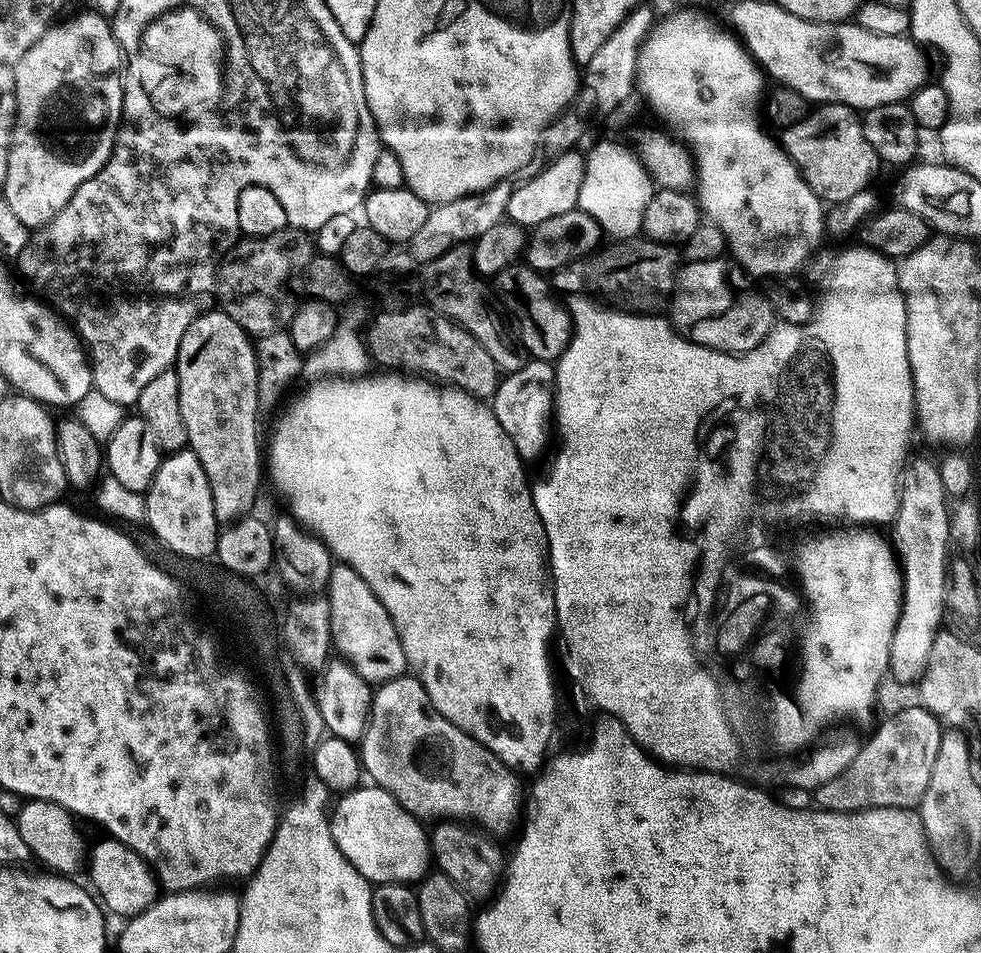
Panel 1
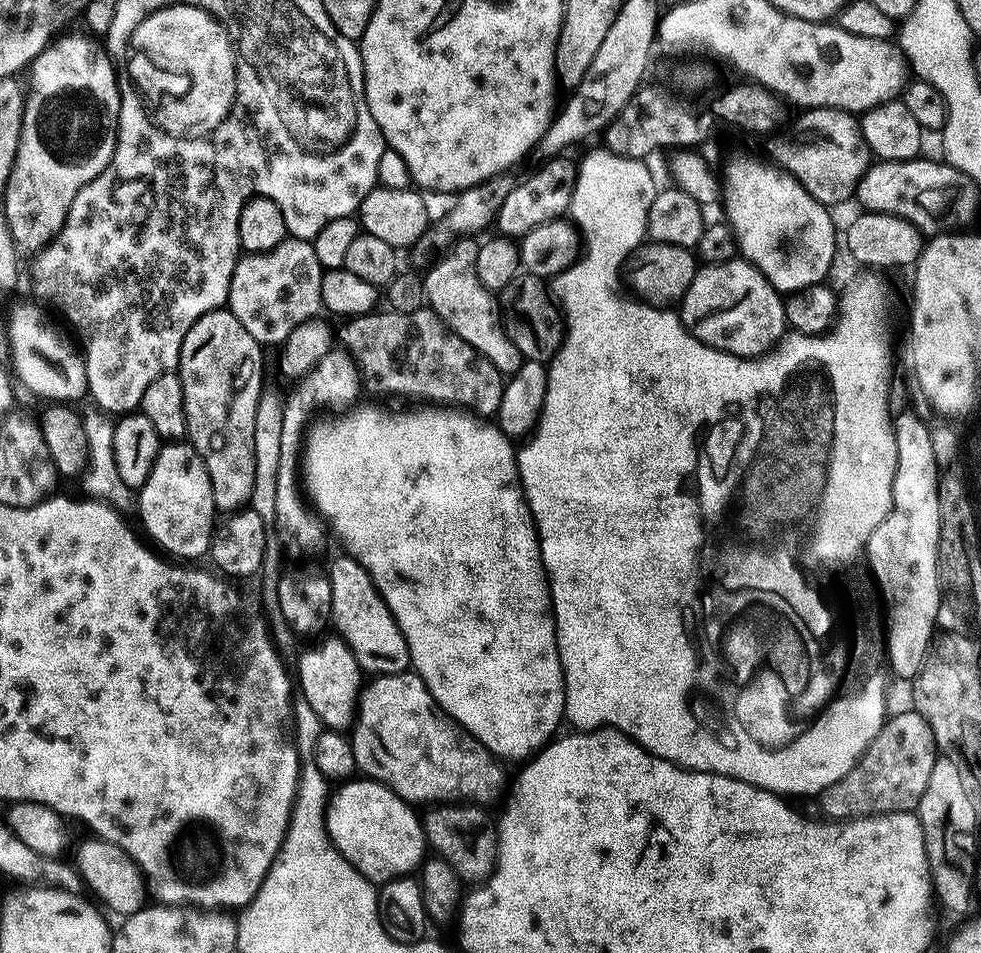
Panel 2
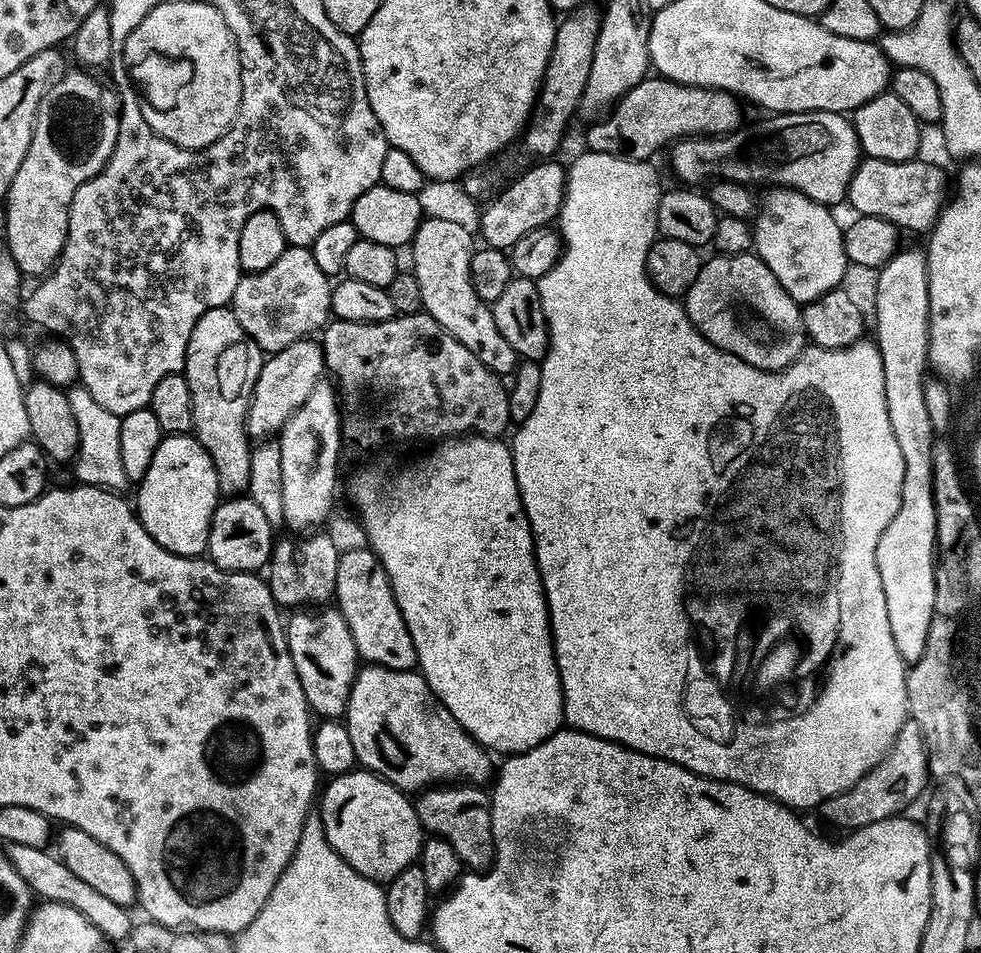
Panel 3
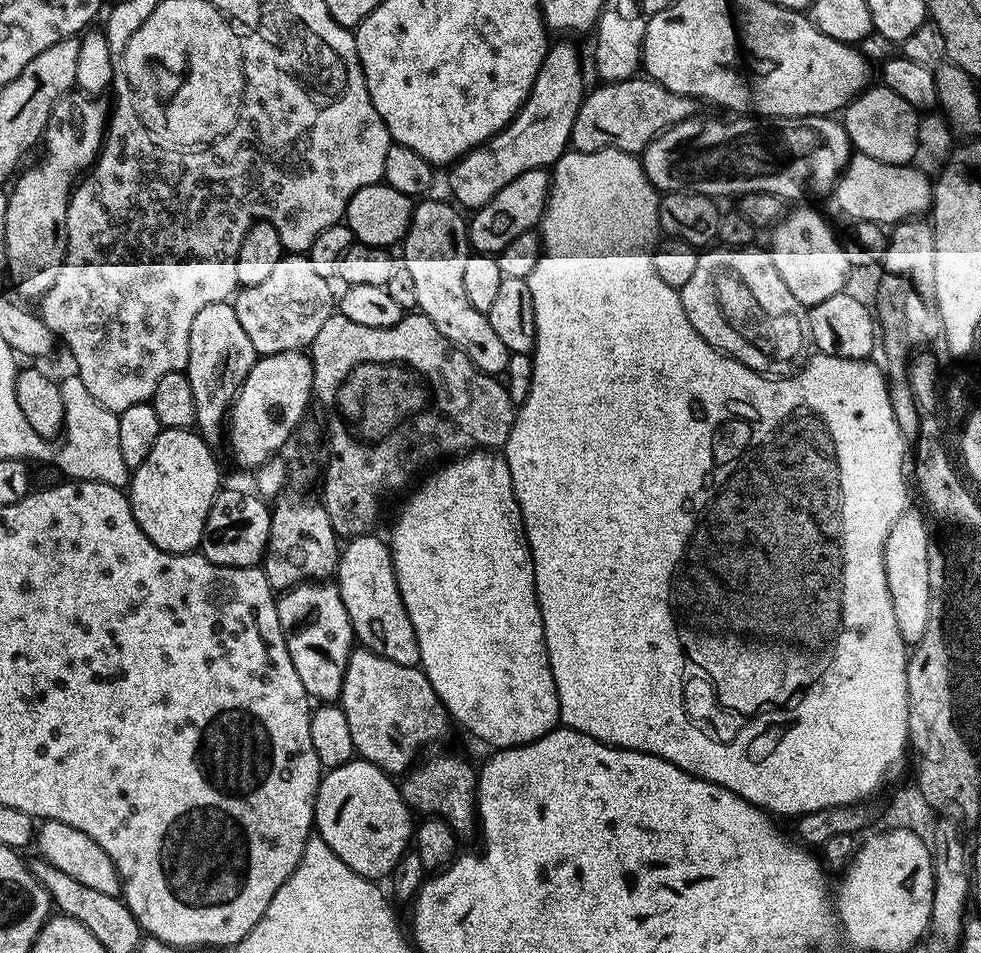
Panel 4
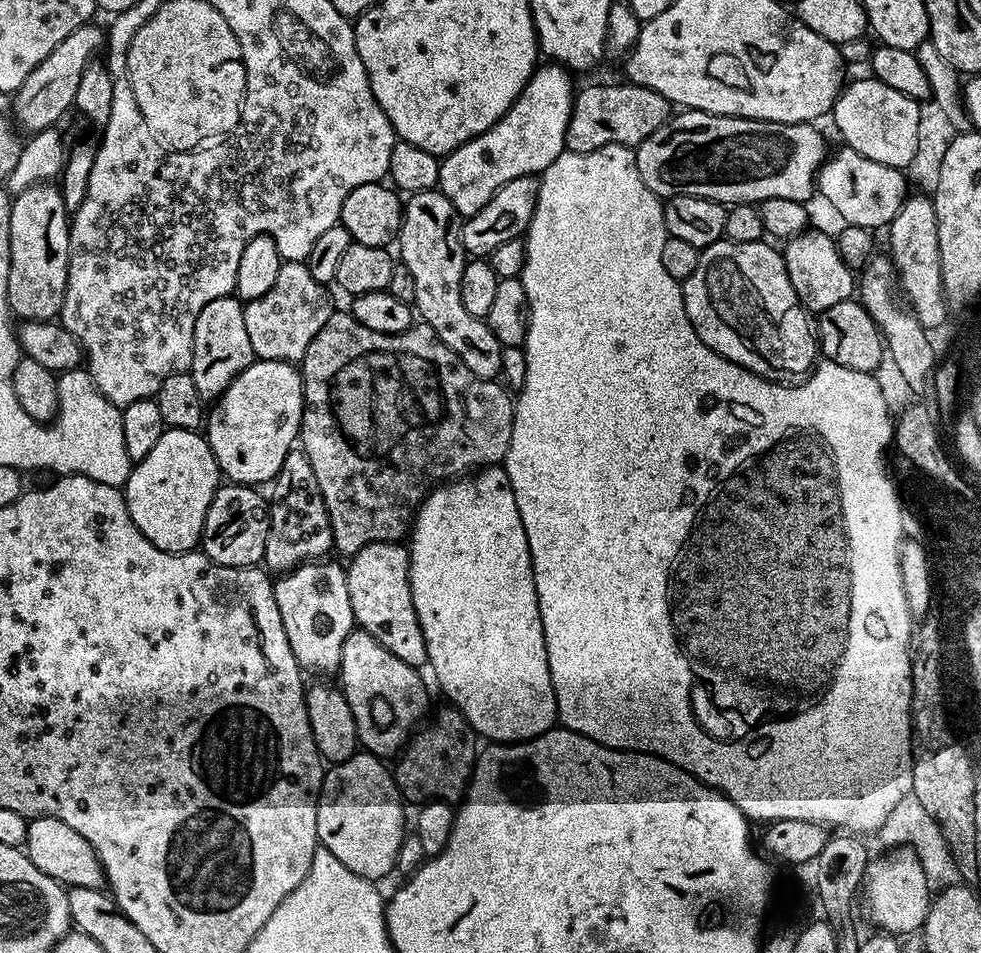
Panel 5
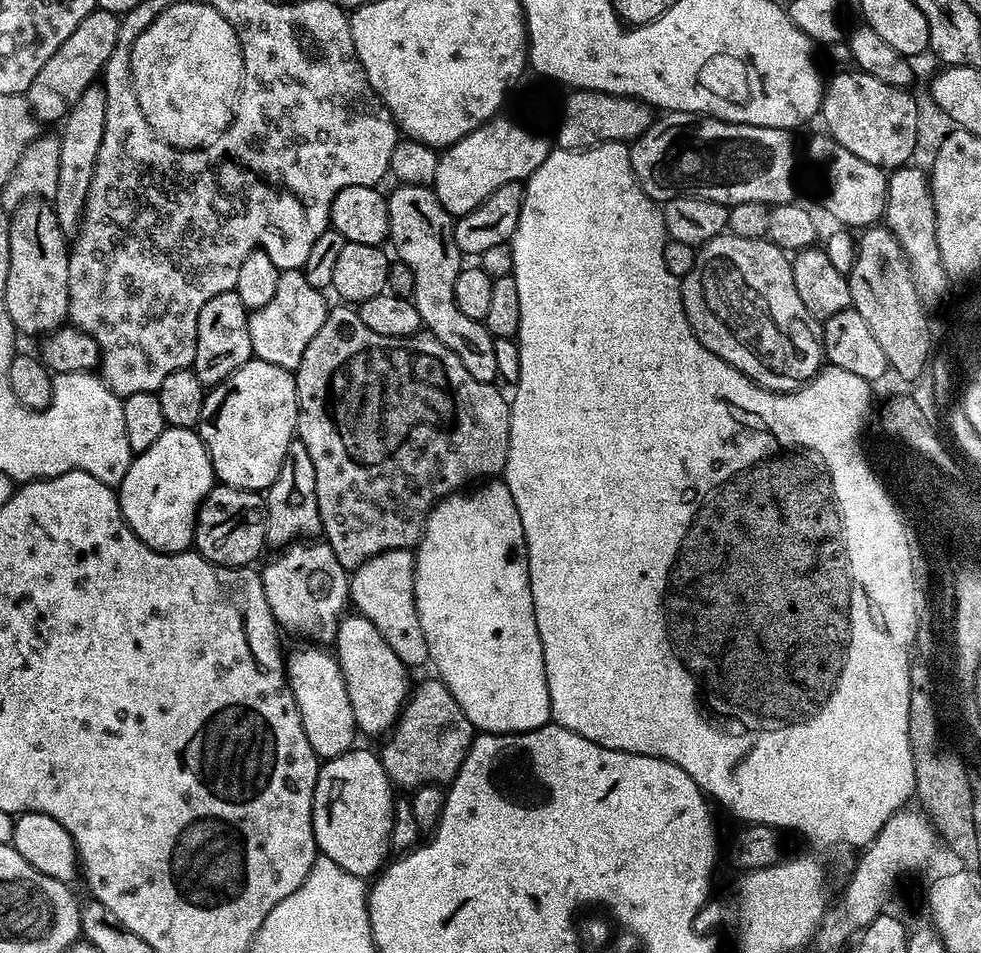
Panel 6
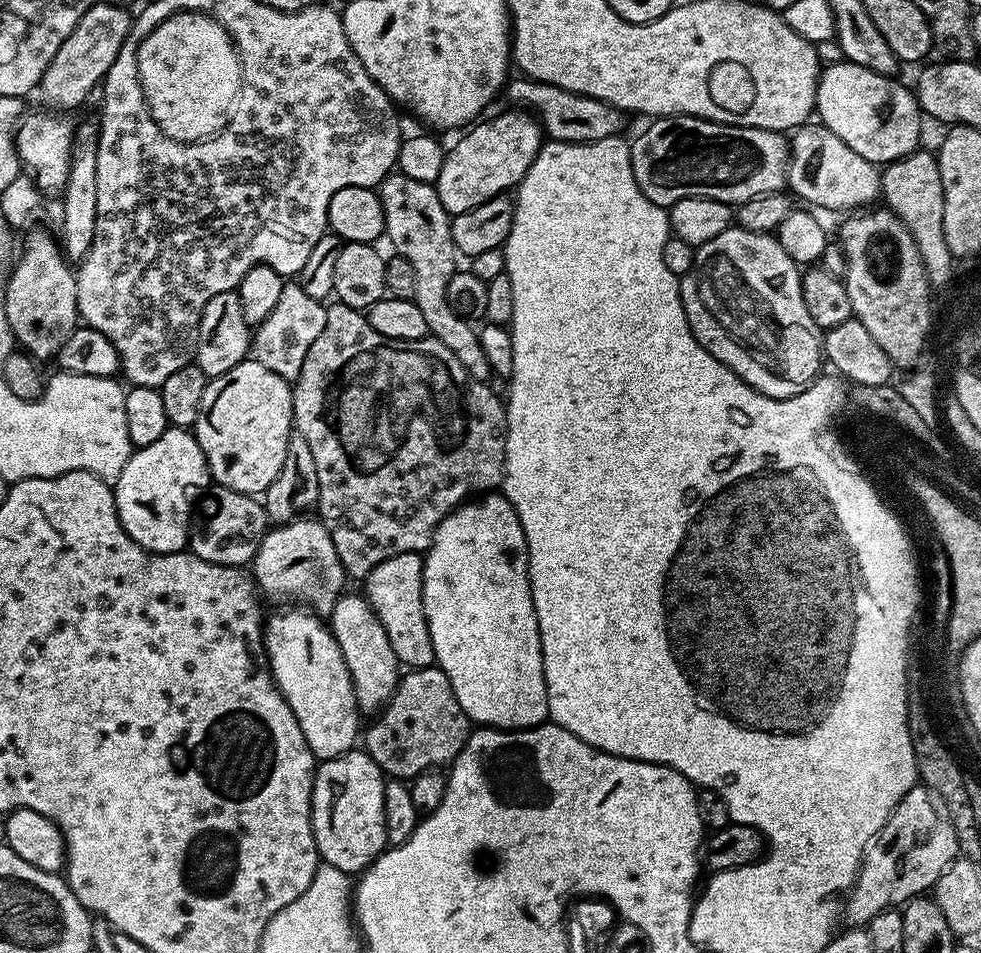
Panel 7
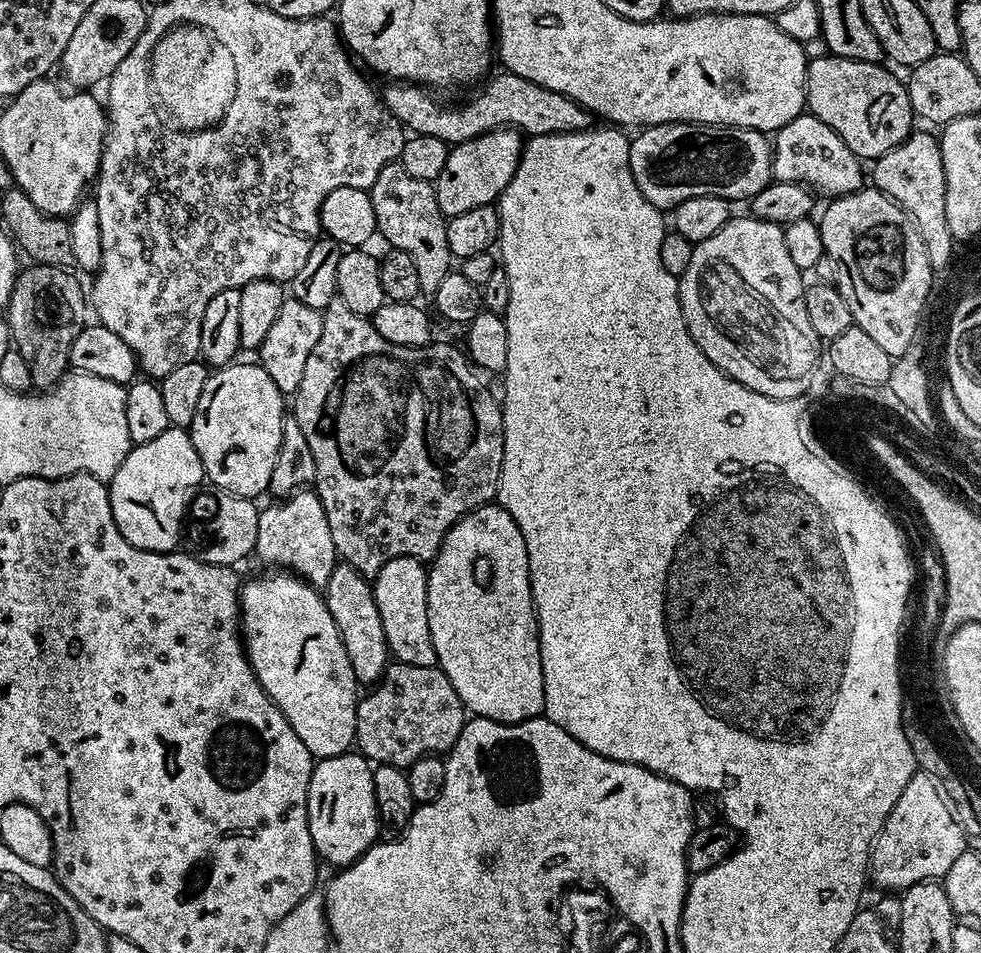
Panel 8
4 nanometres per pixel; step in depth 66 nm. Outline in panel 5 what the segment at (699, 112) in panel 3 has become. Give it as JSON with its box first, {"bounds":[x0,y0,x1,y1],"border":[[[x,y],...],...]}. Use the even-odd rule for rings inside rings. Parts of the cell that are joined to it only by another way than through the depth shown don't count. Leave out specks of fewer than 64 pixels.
{"bounds":[565,82,670,152],"border":[[[631,82],[592,84],[575,93],[570,124],[566,126],[565,149],[569,152],[593,152],[602,146],[621,144],[635,149],[670,115],[670,105],[662,94]]]}

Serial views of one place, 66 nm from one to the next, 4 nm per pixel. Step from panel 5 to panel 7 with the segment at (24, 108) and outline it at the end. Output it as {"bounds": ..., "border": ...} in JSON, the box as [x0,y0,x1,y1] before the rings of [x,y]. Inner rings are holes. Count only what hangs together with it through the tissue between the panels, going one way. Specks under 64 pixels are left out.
{"bounds":[38,2,133,110],"border":[[[93,2],[90,10],[82,14],[78,26],[58,46],[58,54],[50,62],[46,74],[40,79],[38,85],[39,95],[44,95],[45,105],[56,110],[68,110],[64,108],[76,108],[92,91],[101,87],[106,70],[118,58],[118,50],[122,50],[122,42],[126,42],[126,36],[132,29],[133,13],[119,8],[116,4],[100,4]]]}

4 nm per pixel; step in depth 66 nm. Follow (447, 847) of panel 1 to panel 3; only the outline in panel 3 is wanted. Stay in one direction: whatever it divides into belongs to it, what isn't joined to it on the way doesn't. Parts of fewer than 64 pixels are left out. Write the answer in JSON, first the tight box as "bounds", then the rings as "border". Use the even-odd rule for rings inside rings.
{"bounds":[419,786,494,874],"border":[[[460,786],[449,787],[452,788],[449,792],[429,791],[428,800],[419,801],[420,824],[424,827],[425,833],[435,834],[437,837],[448,840],[454,854],[460,859],[465,869],[473,868],[476,871],[473,873],[480,874],[491,869],[494,859],[492,814],[486,803],[485,793],[483,796],[476,788],[456,787]]]}

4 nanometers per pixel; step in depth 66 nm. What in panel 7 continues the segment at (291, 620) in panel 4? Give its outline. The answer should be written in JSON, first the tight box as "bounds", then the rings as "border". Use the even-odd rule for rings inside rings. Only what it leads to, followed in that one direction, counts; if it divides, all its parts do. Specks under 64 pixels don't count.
{"bounds":[250,514,346,618],"border":[[[308,514],[269,527],[251,562],[250,572],[257,589],[265,597],[288,600],[284,602],[303,606],[321,618],[331,617],[338,598],[346,588],[344,564],[338,558],[338,550],[334,550],[334,542],[330,542],[326,526],[320,519]]]}

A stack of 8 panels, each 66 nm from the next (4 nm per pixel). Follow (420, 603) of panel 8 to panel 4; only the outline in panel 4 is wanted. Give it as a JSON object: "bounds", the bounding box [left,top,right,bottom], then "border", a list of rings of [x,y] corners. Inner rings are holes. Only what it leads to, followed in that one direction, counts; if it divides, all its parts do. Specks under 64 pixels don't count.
{"bounds":[334,535,420,669],"border":[[[372,535],[353,536],[343,545],[334,583],[342,594],[342,606],[346,606],[353,637],[359,643],[361,640],[367,651],[378,654],[381,661],[397,664],[397,669],[416,668],[420,662],[420,647],[398,590],[392,549]]]}

